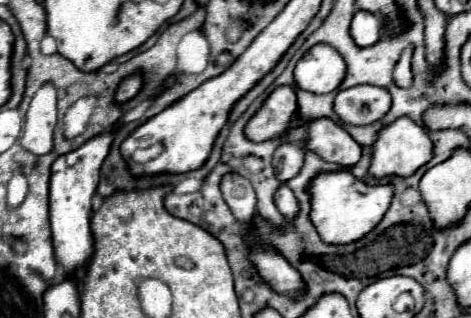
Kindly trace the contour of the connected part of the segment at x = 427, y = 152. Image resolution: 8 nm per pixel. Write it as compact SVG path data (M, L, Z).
M401 117L395 123L391 123L389 127L385 127L373 147L375 147L375 151L373 151L369 173L375 179L385 179L391 175L411 177L413 173L417 173L423 165L427 165L433 159L433 141L429 139L427 131L421 125L413 123L409 117Z

